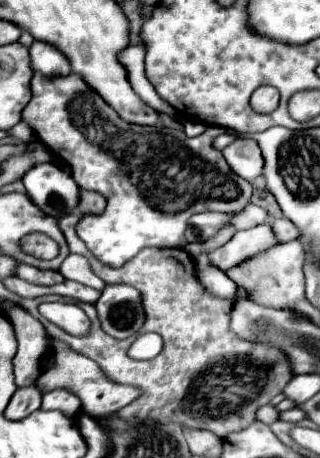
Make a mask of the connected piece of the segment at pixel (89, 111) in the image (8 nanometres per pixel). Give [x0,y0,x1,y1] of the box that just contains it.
[22,73,252,267]

